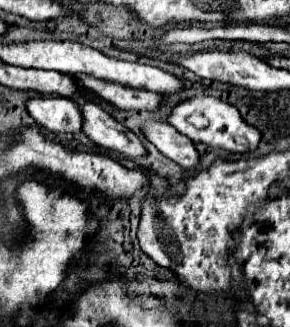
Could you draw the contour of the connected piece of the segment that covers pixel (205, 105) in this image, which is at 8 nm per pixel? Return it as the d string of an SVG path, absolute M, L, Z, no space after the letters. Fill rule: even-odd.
M195 96L195 98L185 100L177 108L173 108L173 112L169 116L169 124L175 126L181 134L189 136L193 142L203 142L207 146L223 148L223 150L233 152L233 154L245 154L249 150L257 150L261 144L261 138L263 138L255 126L251 126L243 120L243 116L239 114L239 110L235 106L221 102L213 96ZM199 118L207 120L205 128L197 128Z

